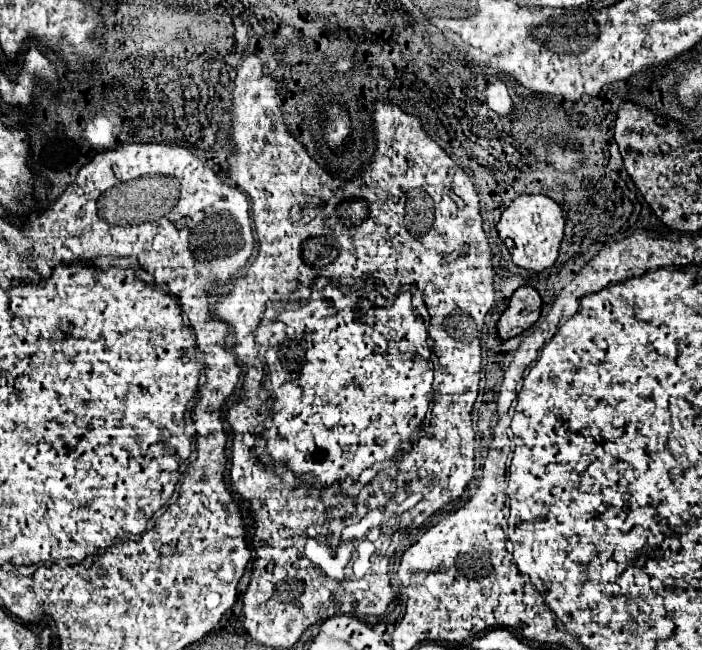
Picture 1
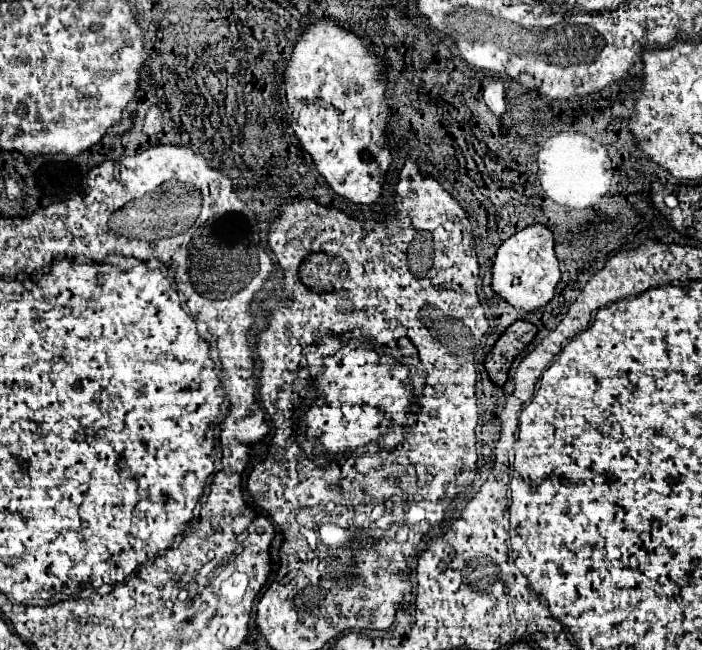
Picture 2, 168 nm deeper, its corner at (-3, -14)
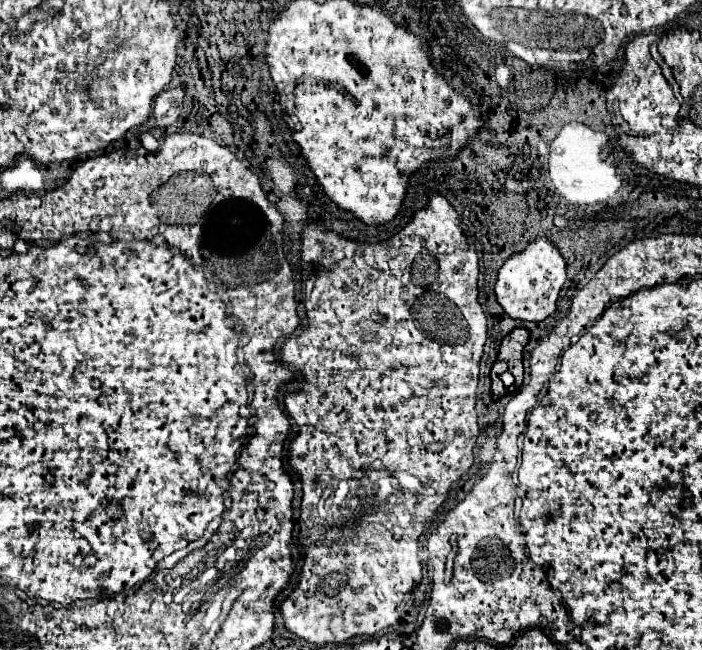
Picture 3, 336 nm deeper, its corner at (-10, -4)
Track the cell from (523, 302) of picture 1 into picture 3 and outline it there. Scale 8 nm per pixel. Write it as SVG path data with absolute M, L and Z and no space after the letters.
M515 328L509 336L503 338L499 354L497 354L497 362L493 364L493 370L491 370L491 396L493 396L493 400L499 400L507 392L503 388L503 382L499 380L501 372L509 370L515 376L515 386L523 384L521 354L523 354L527 340L529 340L529 332L525 328Z

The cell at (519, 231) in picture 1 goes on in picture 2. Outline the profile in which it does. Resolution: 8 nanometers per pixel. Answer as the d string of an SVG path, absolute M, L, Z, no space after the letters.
M530 224L512 234L498 248L492 272L492 288L508 304L522 310L538 310L540 306L550 302L554 296L554 288L560 280L560 264L554 252L552 230L544 224Z

